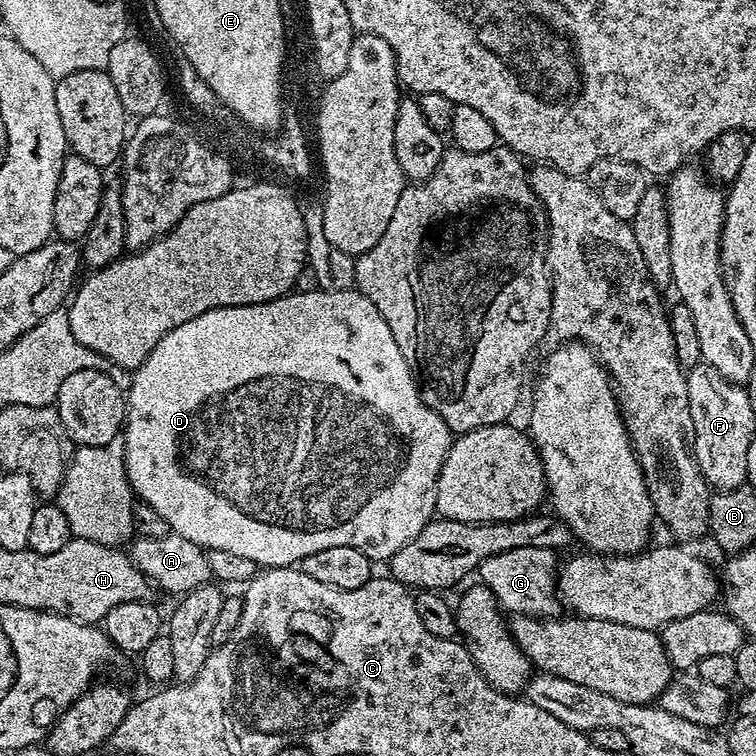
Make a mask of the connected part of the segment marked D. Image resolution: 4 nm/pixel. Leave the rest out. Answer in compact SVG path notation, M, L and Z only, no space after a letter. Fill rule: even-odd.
M358 290L346 292L300 291L293 291L289 295L280 296L277 300L271 300L265 304L247 304L246 306L206 310L206 314L198 314L198 318L190 318L190 322L182 322L182 326L170 330L170 334L166 334L162 338L162 342L158 342L158 346L154 346L154 350L150 350L148 357L131 373L132 385L127 385L126 388L126 419L122 429L122 439L128 481L133 493L143 503L154 506L154 510L158 510L158 514L162 514L162 518L166 518L166 522L169 523L171 531L175 535L186 538L205 550L230 550L230 554L242 554L242 558L250 558L250 562L264 568L287 568L299 565L300 561L306 558L306 554L315 554L317 550L327 550L329 546L354 546L358 550L362 550L362 554L369 556L373 562L380 562L380 560L388 562L391 561L395 552L402 550L402 546L406 546L406 542L413 540L437 515L438 474L442 470L442 462L446 458L446 454L452 449L454 434L448 429L446 422L442 422L442 418L438 414L434 414L434 410L430 410L430 406L426 406L422 402L420 391L416 389L416 380L412 376L412 371L408 369L406 358L402 358L402 350L398 350L398 342L394 342L394 334L390 334L390 326L386 326L382 314L378 314L378 310L374 306L374 302L370 302L370 298L366 298Z

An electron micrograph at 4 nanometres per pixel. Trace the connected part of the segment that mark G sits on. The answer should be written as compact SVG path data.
M515 548L506 554L494 554L480 563L479 583L496 596L496 603L505 613L518 616L552 618L562 608L558 595L558 558L545 548Z

